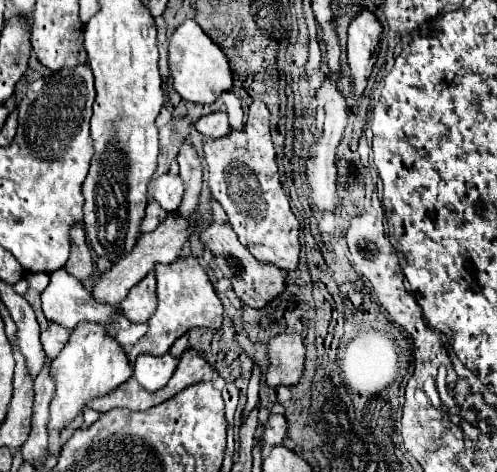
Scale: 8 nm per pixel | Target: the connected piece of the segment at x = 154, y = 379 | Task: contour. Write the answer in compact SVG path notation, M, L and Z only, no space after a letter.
M142 353L136 357L136 363L134 363L134 379L146 391L158 391L170 381L170 377L178 367L178 362L178 357L170 353L164 353L162 357Z

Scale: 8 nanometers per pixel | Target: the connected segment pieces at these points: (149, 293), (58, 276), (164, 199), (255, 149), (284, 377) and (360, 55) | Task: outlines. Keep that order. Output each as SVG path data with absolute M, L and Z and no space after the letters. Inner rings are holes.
M154 271L148 273L138 285L134 285L122 301L124 315L134 321L134 323L146 323L158 307L158 297L156 297L156 277Z
M66 269L50 275L48 287L42 291L42 311L50 323L58 323L70 331L80 321L108 321L114 315L112 305L98 305L90 297L90 291Z
M162 175L156 179L156 189L152 197L166 209L166 211L176 211L182 203L184 195L184 181L180 175Z
M260 99L250 105L244 131L232 131L226 137L206 141L204 159L210 171L208 187L214 199L224 207L242 245L262 263L272 263L284 271L296 271L300 259L300 221L292 213L280 183L266 105Z
M282 333L268 341L270 369L266 381L270 387L286 385L292 387L300 381L304 373L306 347L302 333Z
M370 9L358 13L348 27L348 65L354 77L354 97L360 99L366 87L366 79L372 73L380 53L382 25Z

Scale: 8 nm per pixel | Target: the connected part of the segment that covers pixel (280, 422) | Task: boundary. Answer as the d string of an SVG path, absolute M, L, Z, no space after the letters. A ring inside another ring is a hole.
M272 415L268 425L266 425L266 431L264 431L264 443L262 445L280 445L284 439L286 439L286 431L288 431L288 423L282 415Z

